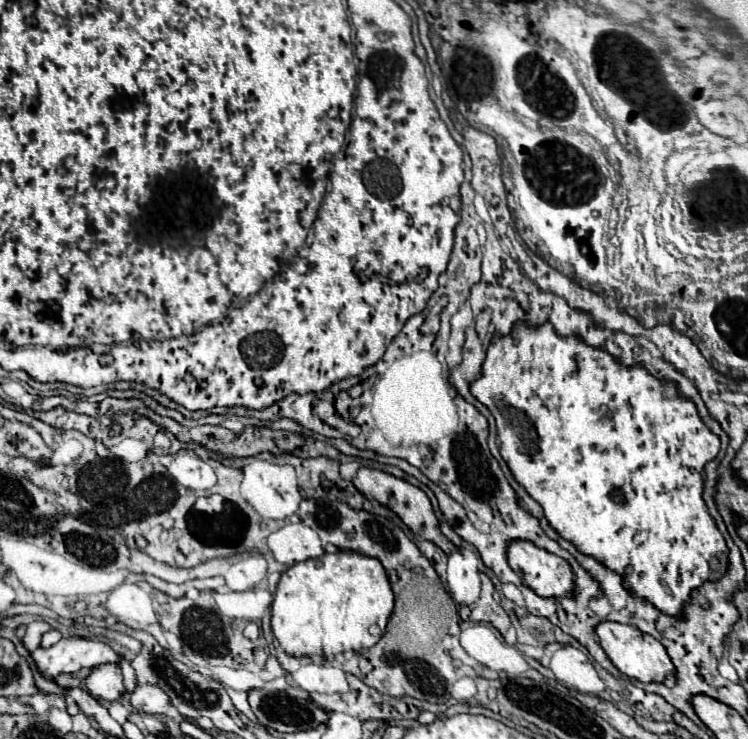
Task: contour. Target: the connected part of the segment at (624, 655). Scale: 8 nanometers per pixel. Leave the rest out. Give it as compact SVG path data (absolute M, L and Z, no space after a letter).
M603 622L597 626L597 636L601 638L601 646L611 662L629 678L639 682L665 682L665 678L675 676L675 666L665 652L665 646L653 636L637 630L635 626L625 626L617 622Z

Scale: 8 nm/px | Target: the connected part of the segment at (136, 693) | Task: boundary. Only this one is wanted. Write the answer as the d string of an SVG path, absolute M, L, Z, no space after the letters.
M143 684L137 686L131 694L127 694L131 706L139 712L147 712L147 714L165 714L169 710L169 698L163 690L159 690L159 686L153 684Z

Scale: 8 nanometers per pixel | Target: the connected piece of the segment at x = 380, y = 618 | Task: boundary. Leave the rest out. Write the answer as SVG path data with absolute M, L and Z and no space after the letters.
M357 552L323 554L319 560L297 562L281 574L273 600L271 628L281 648L291 656L329 656L347 650L361 652L381 638L393 607L394 594L379 560Z

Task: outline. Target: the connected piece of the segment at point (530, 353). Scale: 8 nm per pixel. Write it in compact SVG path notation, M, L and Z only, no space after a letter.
M517 322L513 332L509 336L495 336L487 358L483 362L483 374L479 380L471 384L473 396L485 404L491 414L497 420L497 434L501 442L501 456L511 468L517 482L529 492L531 498L535 498L549 520L549 524L569 542L577 546L579 552L589 554L597 560L601 560L607 568L619 572L625 580L625 586L645 600L649 600L655 608L659 608L665 614L677 616L681 614L683 604L689 600L689 594L693 588L701 586L705 580L717 580L725 568L727 568L727 546L717 530L713 518L707 512L707 506L703 502L703 468L709 460L713 460L719 452L719 438L709 432L709 428L701 422L697 408L691 400L685 400L679 396L675 384L661 382L653 378L647 370L641 370L637 366L621 366L613 356L609 356L601 348L591 348L579 338L561 338L555 334L551 324L543 324L539 328L527 328L525 324Z

